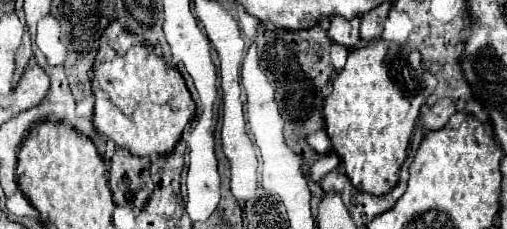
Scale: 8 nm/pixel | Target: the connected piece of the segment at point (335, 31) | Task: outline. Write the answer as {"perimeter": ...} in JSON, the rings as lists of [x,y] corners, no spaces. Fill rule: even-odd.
{"perimeter":[[[332,17],[328,37],[334,43],[340,43],[346,47],[356,47],[356,45],[360,45],[358,27],[360,27],[360,17],[354,17],[350,21],[346,21],[344,17]]]}

